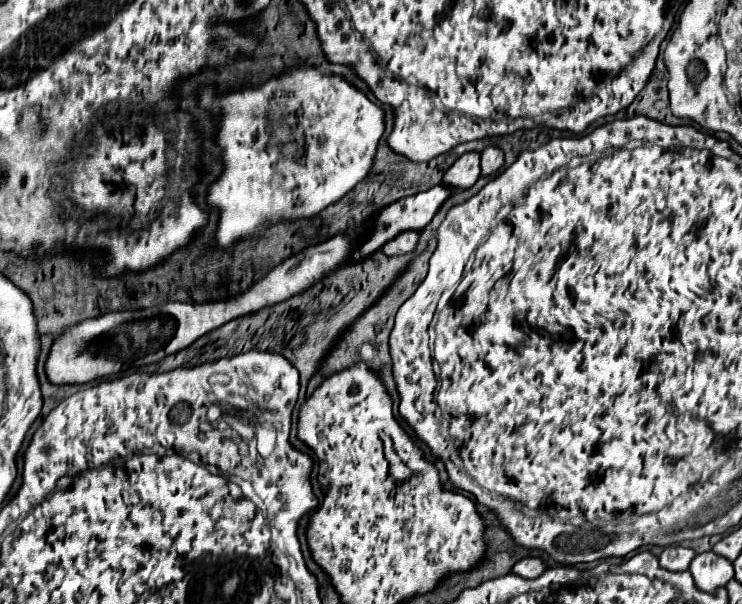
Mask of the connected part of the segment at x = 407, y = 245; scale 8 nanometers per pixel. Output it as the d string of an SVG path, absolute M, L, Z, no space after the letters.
M406 230L402 234L398 234L396 238L392 238L390 242L386 242L380 250L386 256L400 256L400 254L408 254L416 248L418 242L418 232L416 230Z

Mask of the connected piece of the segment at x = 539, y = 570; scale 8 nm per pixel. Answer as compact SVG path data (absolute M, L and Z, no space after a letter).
M524 558L514 566L514 574L522 576L522 578L538 578L540 574L544 574L548 566L540 560L540 558Z

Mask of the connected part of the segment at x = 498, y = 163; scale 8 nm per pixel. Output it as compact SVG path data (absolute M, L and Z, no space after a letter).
M488 146L480 154L480 176L496 174L504 166L504 152L496 146Z

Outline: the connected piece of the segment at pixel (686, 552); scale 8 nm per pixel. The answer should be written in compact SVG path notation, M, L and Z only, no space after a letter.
M670 546L660 554L660 566L670 572L684 572L684 570L688 570L694 556L696 556L696 552L690 548Z

